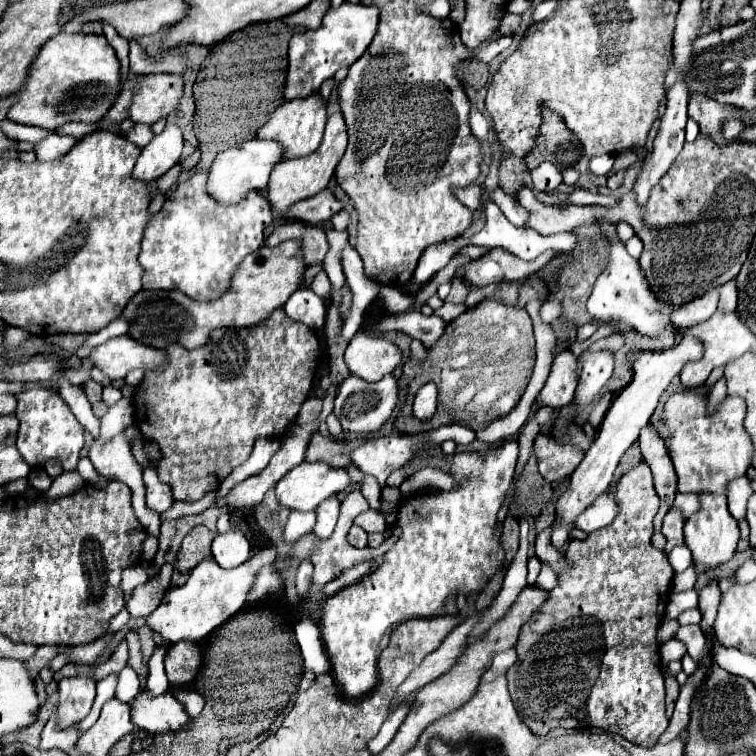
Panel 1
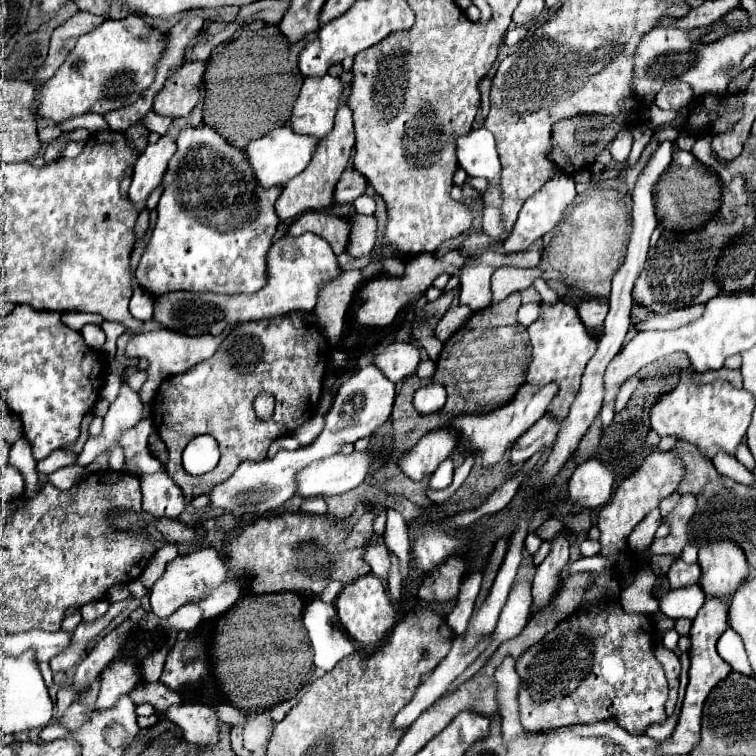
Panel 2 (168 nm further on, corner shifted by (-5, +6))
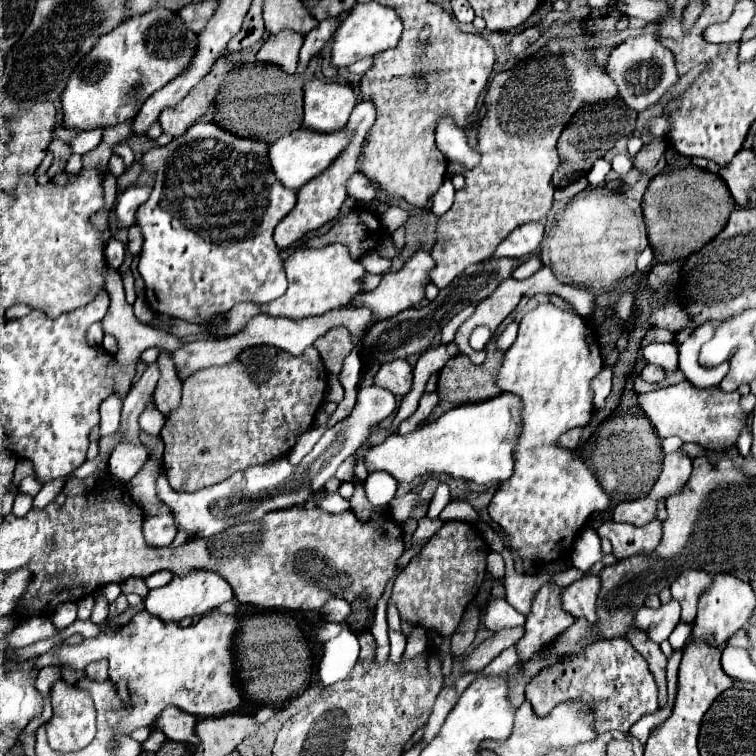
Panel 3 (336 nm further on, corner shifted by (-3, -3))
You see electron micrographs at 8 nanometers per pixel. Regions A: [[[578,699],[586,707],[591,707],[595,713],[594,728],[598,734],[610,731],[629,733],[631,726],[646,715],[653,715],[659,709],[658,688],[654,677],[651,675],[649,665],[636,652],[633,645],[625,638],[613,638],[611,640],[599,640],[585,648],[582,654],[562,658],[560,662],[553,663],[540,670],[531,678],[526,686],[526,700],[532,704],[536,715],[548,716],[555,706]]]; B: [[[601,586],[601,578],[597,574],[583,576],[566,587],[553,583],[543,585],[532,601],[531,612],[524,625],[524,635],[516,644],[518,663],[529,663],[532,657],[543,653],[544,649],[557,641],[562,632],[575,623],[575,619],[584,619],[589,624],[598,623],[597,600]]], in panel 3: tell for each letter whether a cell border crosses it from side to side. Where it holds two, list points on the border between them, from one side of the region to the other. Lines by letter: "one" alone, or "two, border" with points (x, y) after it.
A: one
B: two, border (562, 587), (560, 606), (574, 619)

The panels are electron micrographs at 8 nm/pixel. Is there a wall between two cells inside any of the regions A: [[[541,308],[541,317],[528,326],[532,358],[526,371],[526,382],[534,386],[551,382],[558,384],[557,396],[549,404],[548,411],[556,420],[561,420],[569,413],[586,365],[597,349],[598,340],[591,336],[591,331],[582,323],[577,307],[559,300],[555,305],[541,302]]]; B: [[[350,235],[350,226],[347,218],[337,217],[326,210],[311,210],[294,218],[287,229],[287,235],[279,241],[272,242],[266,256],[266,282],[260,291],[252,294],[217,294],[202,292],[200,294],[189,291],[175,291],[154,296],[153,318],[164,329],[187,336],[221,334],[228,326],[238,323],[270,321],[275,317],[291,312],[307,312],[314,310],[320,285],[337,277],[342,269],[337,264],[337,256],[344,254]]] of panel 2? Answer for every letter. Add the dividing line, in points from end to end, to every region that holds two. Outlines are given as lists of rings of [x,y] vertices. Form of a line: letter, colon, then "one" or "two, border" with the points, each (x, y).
A: one
B: two, border (287, 234), (297, 236), (304, 232), (313, 232), (321, 236), (329, 244), (336, 256)

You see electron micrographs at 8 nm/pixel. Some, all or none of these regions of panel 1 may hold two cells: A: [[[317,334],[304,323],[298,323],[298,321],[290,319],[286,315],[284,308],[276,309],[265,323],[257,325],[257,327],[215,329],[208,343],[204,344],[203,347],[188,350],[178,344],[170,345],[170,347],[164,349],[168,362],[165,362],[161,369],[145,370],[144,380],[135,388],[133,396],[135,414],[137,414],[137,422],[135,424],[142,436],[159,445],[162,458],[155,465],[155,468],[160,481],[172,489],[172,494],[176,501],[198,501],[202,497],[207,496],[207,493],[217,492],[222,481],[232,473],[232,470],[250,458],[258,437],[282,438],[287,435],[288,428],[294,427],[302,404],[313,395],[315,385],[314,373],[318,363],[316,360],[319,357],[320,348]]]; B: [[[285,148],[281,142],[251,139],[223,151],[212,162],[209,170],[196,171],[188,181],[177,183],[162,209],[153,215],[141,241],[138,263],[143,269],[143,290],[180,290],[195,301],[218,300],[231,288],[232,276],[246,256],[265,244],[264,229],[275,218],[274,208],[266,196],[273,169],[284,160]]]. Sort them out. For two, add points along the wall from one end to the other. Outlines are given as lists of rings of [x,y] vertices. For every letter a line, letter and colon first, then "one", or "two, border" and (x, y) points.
A: one
B: two, border (208, 171), (206, 173), (206, 189), (222, 203), (235, 203), (252, 190), (265, 193)

